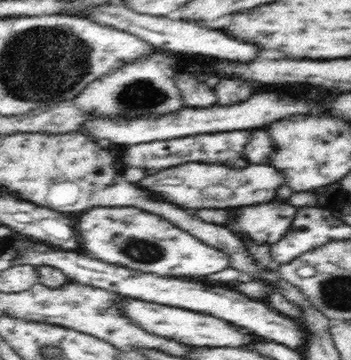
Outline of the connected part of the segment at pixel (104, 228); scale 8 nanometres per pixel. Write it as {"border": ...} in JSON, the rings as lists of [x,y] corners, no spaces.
{"border":[[[90,208],[78,218],[78,234],[82,246],[92,252],[94,258],[158,276],[200,278],[229,267],[225,252],[202,243],[189,232],[166,222],[164,217],[140,208]]]}

